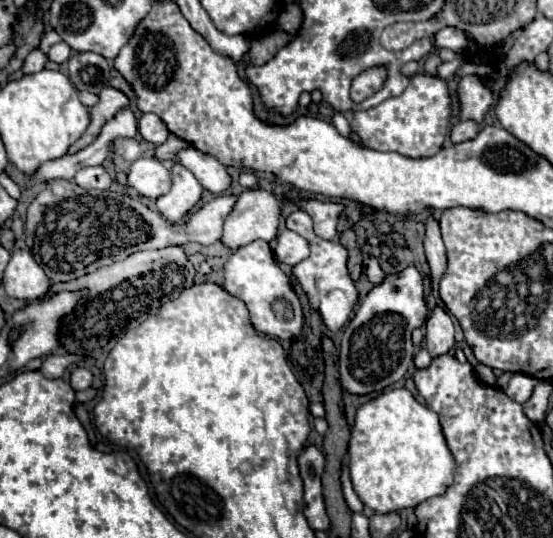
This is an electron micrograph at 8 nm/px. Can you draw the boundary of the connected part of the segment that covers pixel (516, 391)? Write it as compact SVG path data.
M513 373L513 377L511 377L509 387L505 389L505 393L507 393L511 399L515 399L515 401L525 403L525 401L531 397L531 393L533 393L535 383L537 383L535 377L529 377L529 375L525 375L525 373Z

